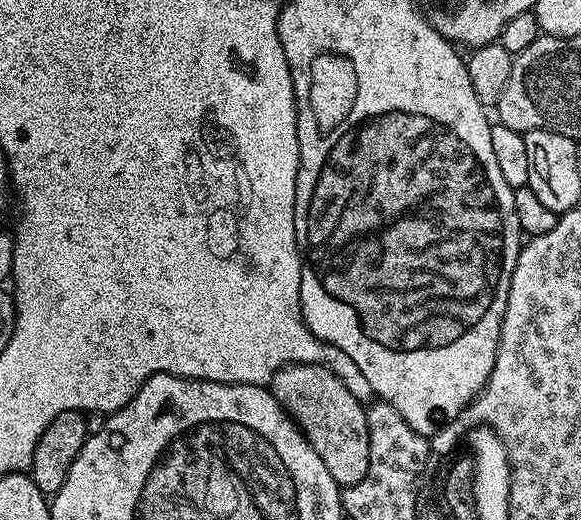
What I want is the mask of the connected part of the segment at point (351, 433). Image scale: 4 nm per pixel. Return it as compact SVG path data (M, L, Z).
M289 364L285 368L280 368L273 375L271 391L273 397L285 407L285 413L296 422L301 433L307 438L307 442L311 442L315 454L323 458L323 466L327 466L327 474L335 478L337 485L346 489L355 486L355 482L363 482L363 474L367 474L369 465L369 427L367 408L364 403L360 404L359 396L351 394L351 390L343 386L341 379L331 369L318 364Z

